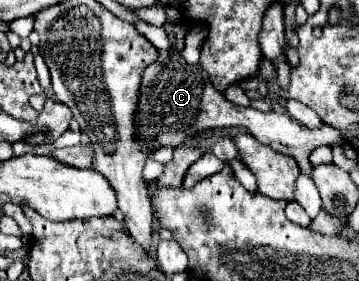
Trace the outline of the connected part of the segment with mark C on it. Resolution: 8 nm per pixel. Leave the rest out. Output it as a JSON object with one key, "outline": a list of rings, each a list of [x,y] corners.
{"outline":[[[167,59],[161,63],[153,63],[145,69],[143,81],[141,81],[141,97],[139,97],[139,113],[137,113],[137,133],[139,139],[159,147],[177,147],[185,139],[191,139],[195,131],[215,129],[215,127],[235,127],[243,125],[251,131],[251,135],[261,141],[263,145],[269,145],[271,149],[285,155],[291,155],[297,159],[301,173],[309,177],[311,161],[309,153],[319,145],[333,145],[343,143],[341,131],[323,125],[321,129],[309,129],[293,121],[289,115],[279,113],[261,113],[253,107],[239,107],[225,99],[223,93],[219,93],[207,73],[201,69],[201,65],[189,65],[185,61]]]}

